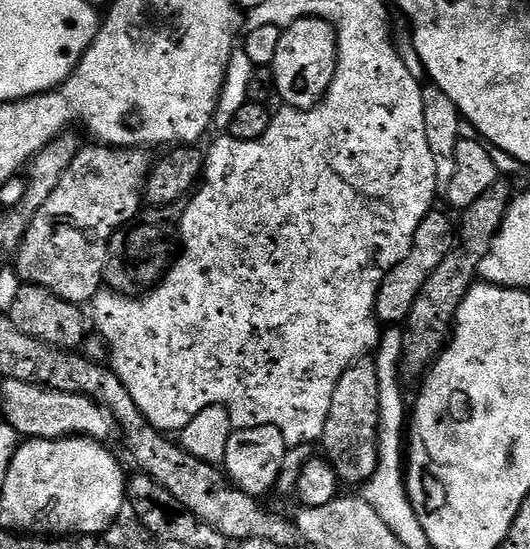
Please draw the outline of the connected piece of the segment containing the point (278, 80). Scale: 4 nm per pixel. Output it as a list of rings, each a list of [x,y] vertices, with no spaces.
[[[315,16],[291,19],[281,31],[282,37],[272,65],[277,95],[282,95],[286,103],[283,105],[291,109],[314,108],[326,97],[328,86],[332,86],[332,78],[338,69],[338,31],[333,24]]]

